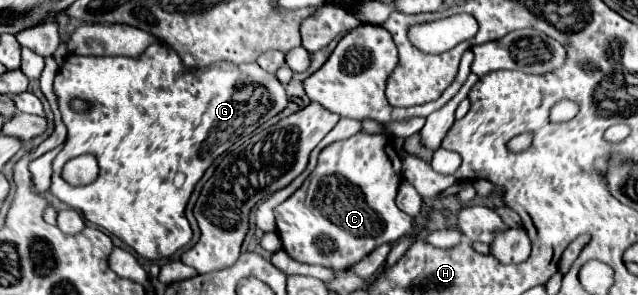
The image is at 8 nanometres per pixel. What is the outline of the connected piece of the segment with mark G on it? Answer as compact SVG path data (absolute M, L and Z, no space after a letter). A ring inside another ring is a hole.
M160 42L148 46L142 58L132 62L132 66L130 60L68 54L56 74L54 94L58 96L58 106L68 136L62 152L52 164L54 176L50 192L70 208L80 210L86 220L118 236L124 244L148 260L168 258L190 242L192 230L184 216L184 208L196 182L204 176L208 166L242 134L254 132L266 120L278 116L290 102L286 88L280 84L276 74L262 70L256 62L220 62L210 68L192 70L182 64L180 56L172 48ZM72 98L82 98L90 102L92 108L84 114L78 114L70 108ZM82 154L96 156L100 174L92 184L72 186L62 178L62 168L68 160ZM178 174L184 176L182 184L176 182Z

